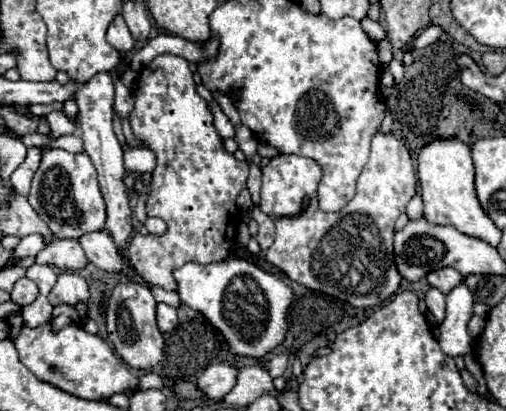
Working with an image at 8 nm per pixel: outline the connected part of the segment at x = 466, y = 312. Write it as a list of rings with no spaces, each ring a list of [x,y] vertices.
[[[465,284],[447,294],[447,314],[439,324],[439,346],[443,354],[455,358],[473,352],[473,340],[467,324],[473,316],[473,296]]]

